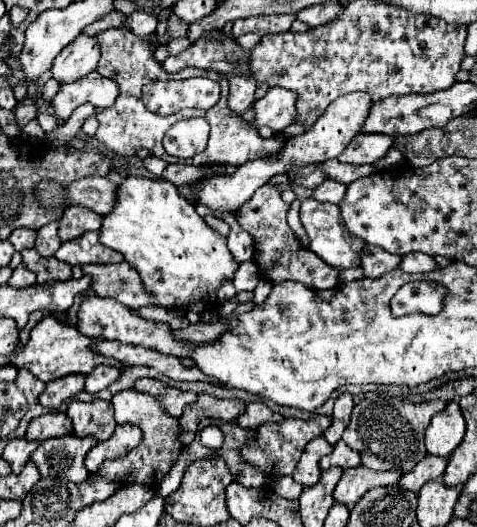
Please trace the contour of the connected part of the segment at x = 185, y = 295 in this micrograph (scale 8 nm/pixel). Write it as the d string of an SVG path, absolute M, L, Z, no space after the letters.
M125 177L125 181L117 187L117 197L115 197L113 209L111 209L109 213L101 215L101 217L103 217L103 225L101 225L101 231L99 231L99 241L101 241L105 247L111 247L111 249L115 249L115 251L119 251L119 253L125 255L125 259L127 259L127 261L137 269L137 273L141 275L141 279L143 279L147 291L151 291L151 293L155 295L155 305L157 305L157 307L187 309L187 311L193 309L193 311L199 311L199 313L217 307L217 295L215 295L215 293L217 293L219 283L221 283L223 279L233 279L233 273L235 273L235 269L237 269L239 265L233 261L233 257L231 257L231 253L229 253L229 249L227 249L227 239L221 237L219 233L215 233L211 227L207 227L207 223L197 215L195 205L191 205L183 195L179 195L179 189L177 189L175 185L171 185L169 181L161 181L161 179Z

